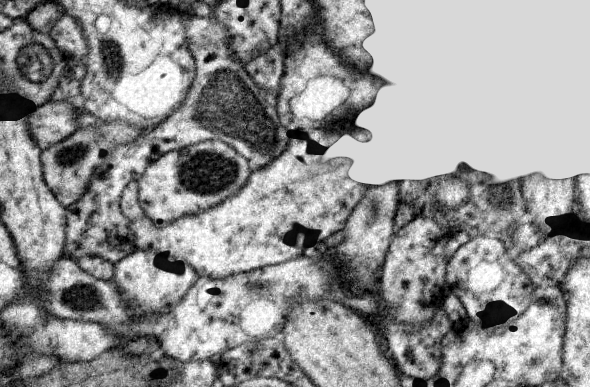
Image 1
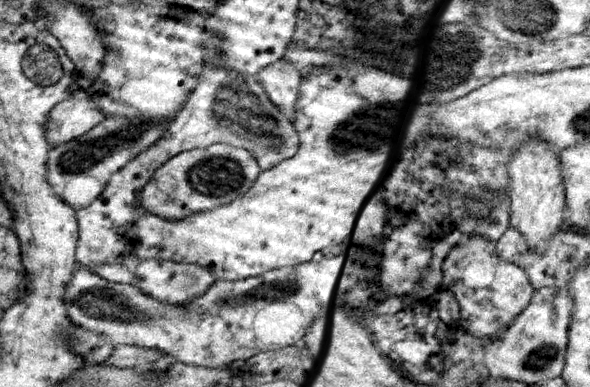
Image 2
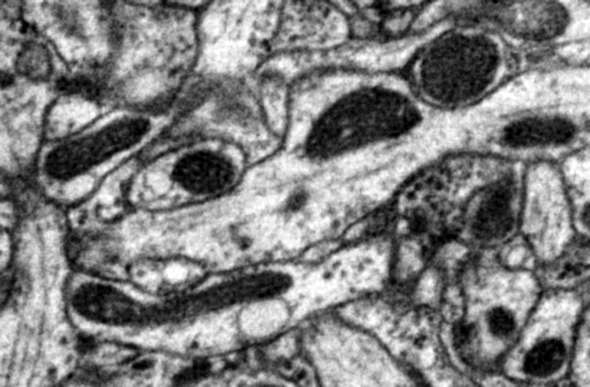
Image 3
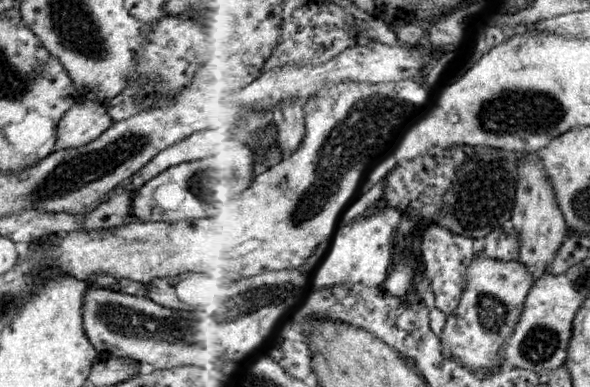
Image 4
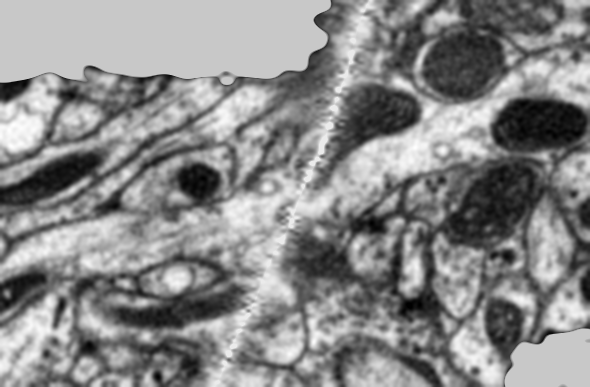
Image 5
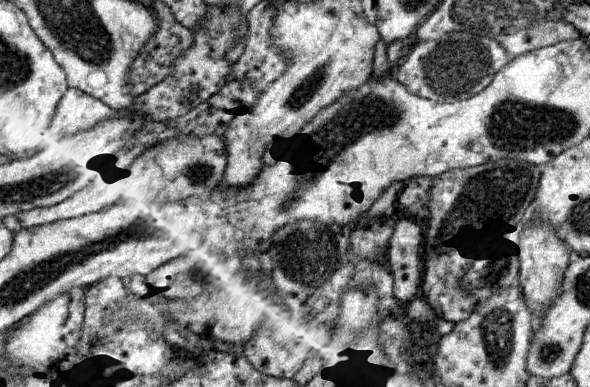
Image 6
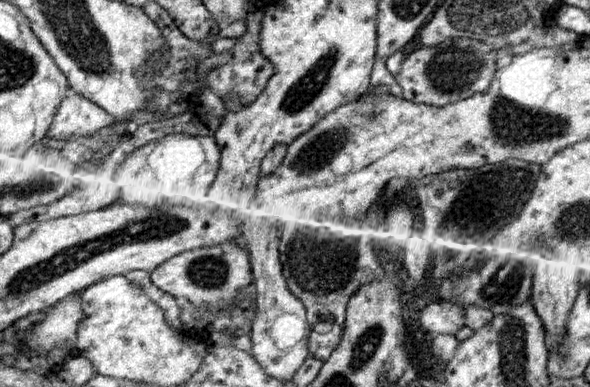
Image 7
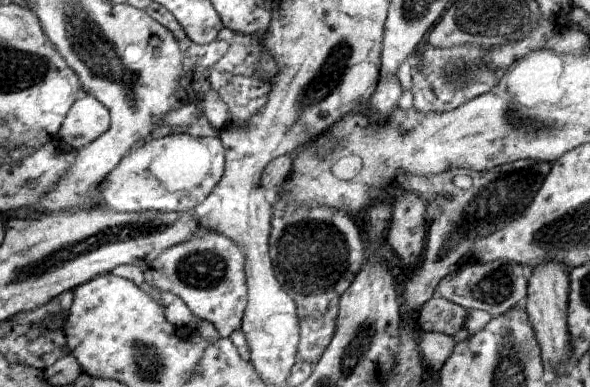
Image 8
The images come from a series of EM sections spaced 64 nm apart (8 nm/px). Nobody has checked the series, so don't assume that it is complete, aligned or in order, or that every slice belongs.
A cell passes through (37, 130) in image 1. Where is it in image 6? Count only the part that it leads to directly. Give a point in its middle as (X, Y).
(78, 113)

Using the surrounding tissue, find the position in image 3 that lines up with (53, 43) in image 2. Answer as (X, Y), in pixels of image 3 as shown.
(46, 41)

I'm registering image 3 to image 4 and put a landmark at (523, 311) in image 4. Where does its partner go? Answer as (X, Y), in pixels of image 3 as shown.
(532, 323)

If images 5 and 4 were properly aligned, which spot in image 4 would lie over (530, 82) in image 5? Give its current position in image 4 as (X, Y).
(506, 65)

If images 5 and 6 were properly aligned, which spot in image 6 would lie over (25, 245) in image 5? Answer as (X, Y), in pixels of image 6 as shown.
(32, 243)

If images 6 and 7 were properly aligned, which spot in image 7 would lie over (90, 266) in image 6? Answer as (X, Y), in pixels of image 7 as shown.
(93, 264)

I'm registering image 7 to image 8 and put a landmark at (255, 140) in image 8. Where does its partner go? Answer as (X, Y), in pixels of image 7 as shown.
(247, 138)

